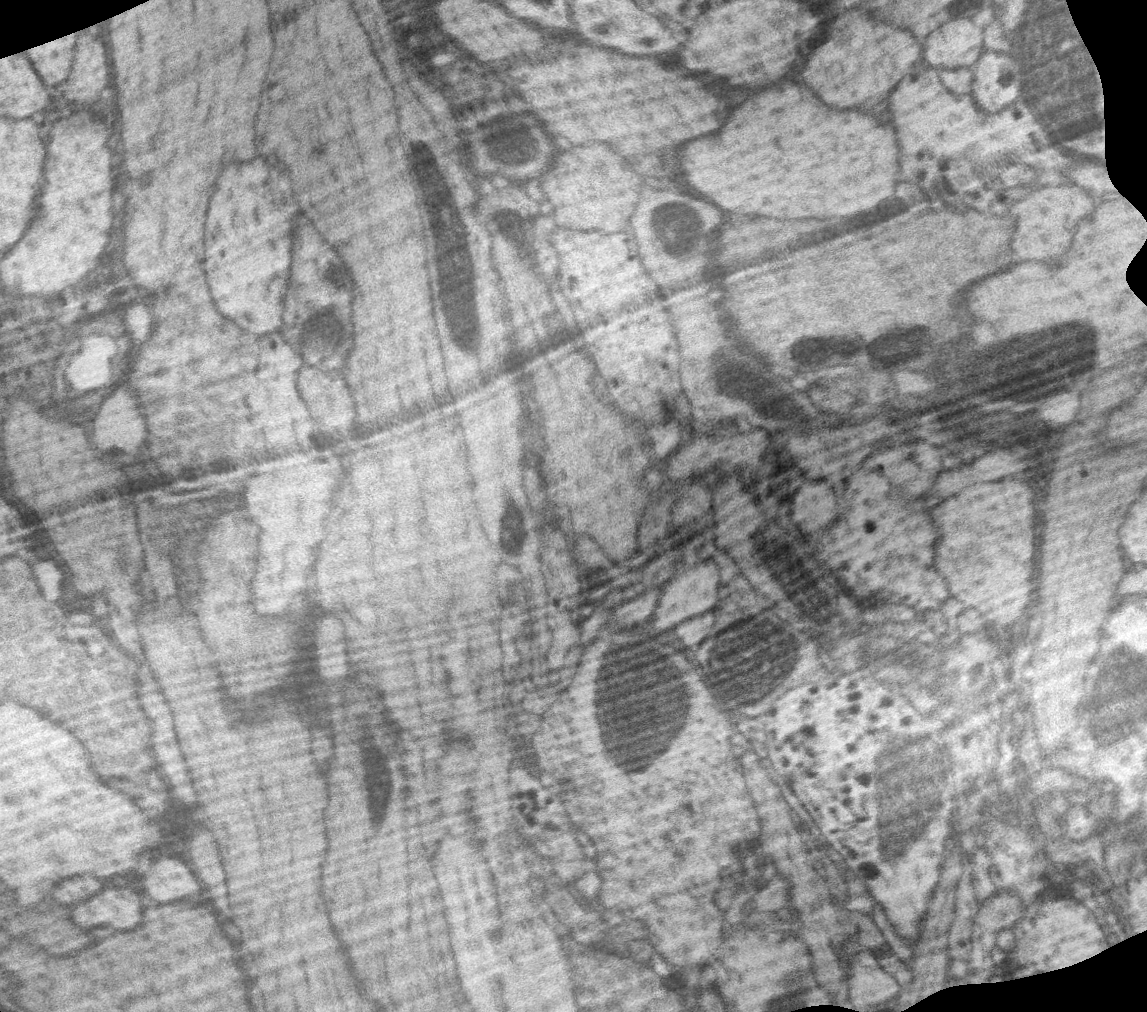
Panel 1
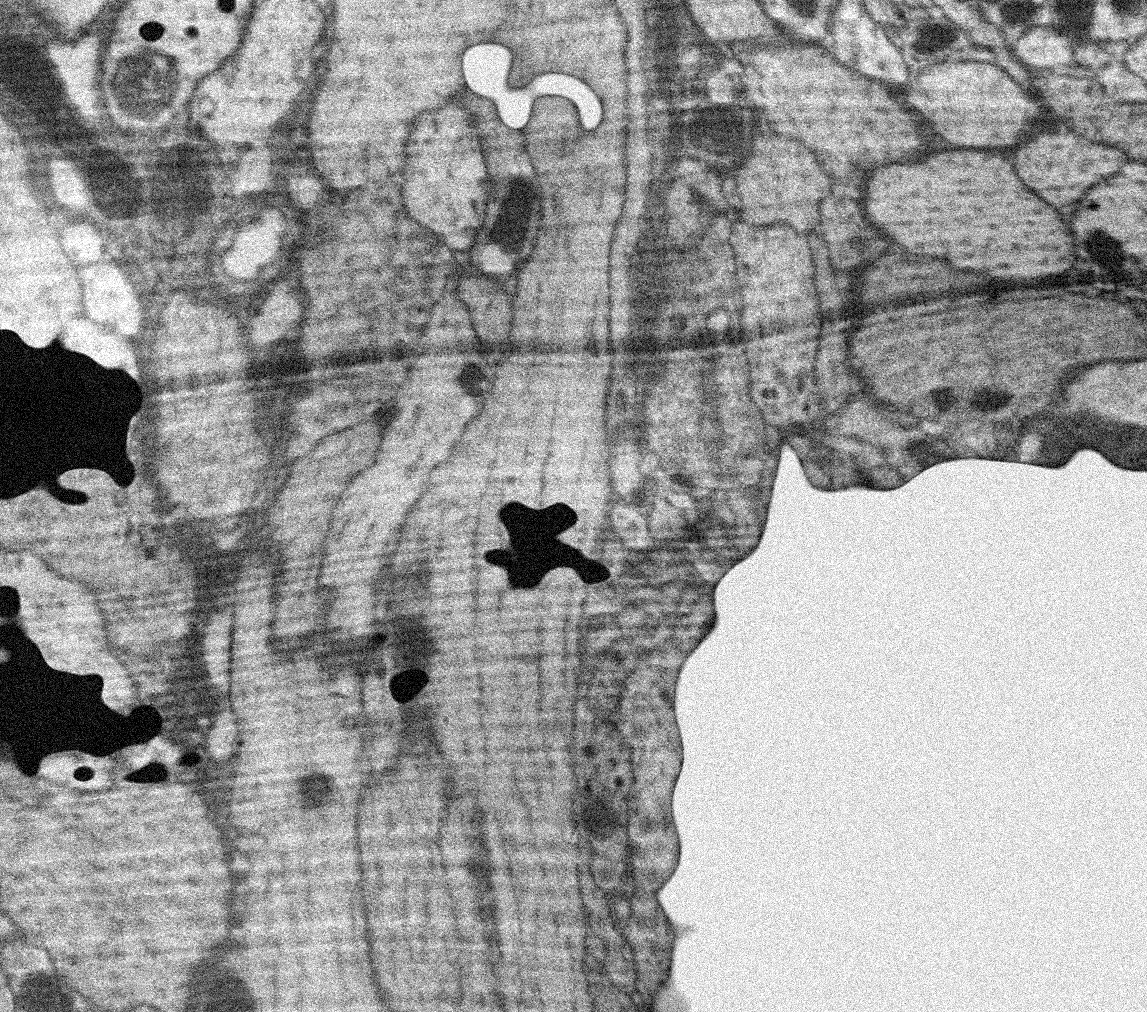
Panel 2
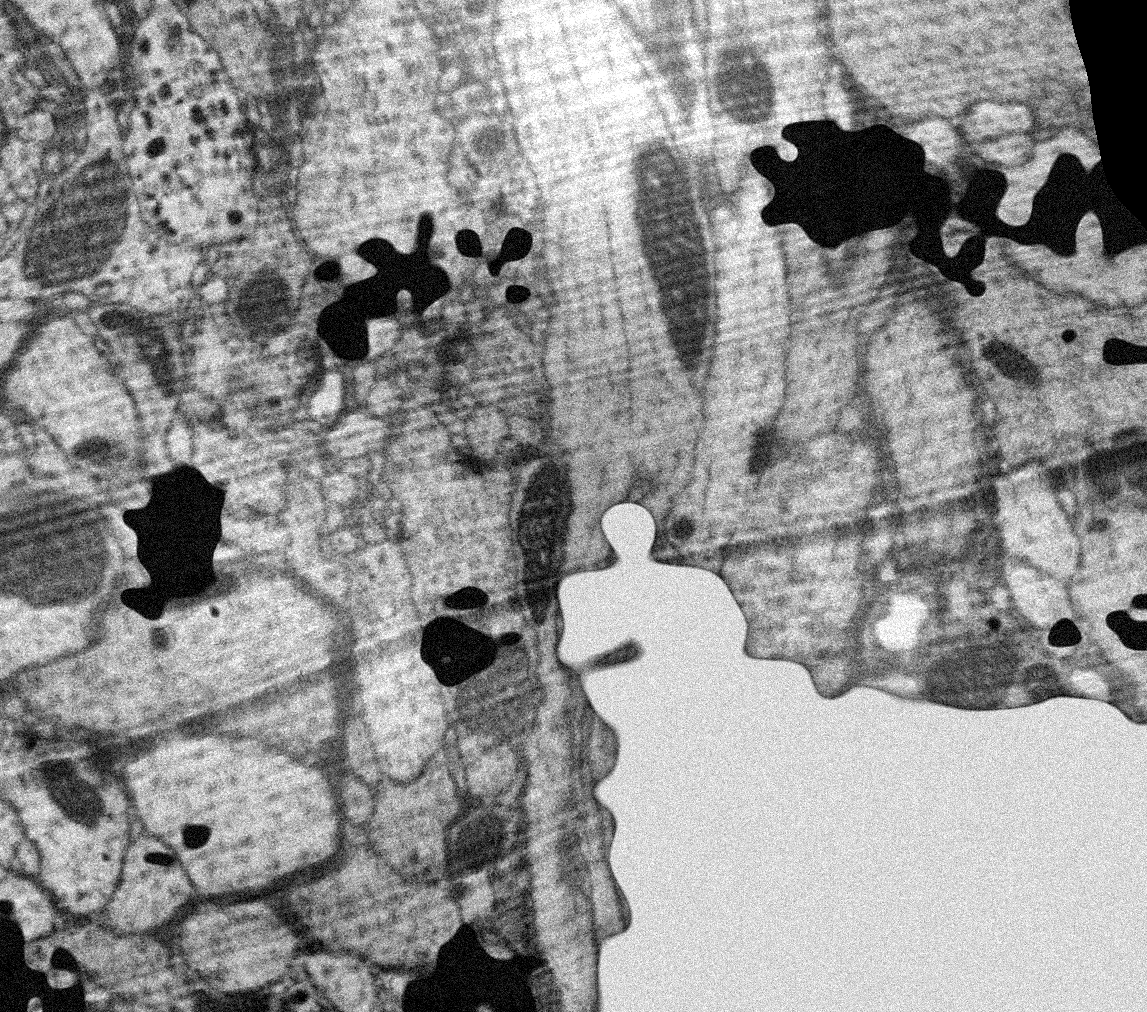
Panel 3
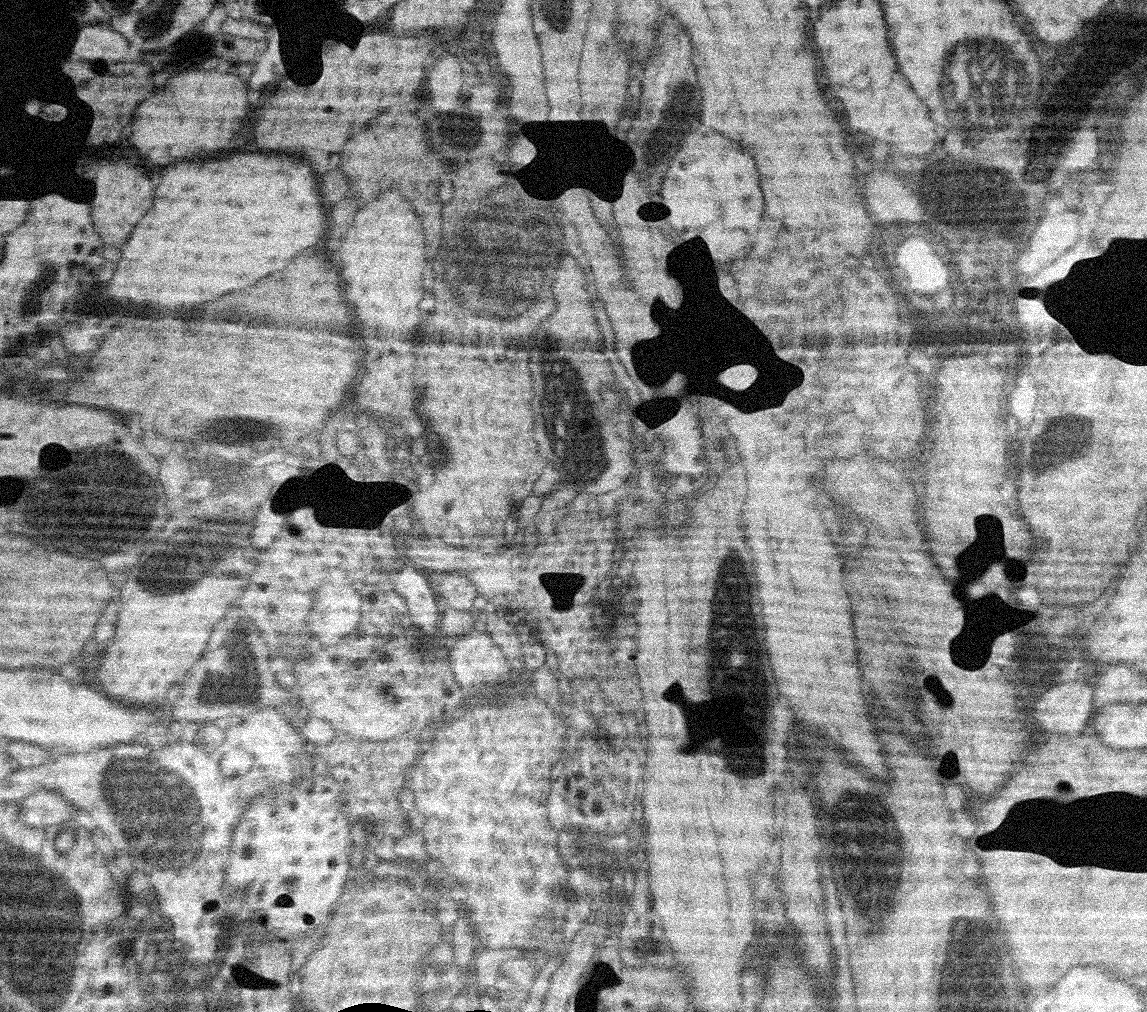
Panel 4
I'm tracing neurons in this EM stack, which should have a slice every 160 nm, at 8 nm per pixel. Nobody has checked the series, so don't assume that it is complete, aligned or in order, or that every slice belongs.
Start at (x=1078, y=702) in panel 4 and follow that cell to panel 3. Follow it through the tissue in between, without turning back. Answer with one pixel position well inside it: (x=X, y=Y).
(x=932, y=141)

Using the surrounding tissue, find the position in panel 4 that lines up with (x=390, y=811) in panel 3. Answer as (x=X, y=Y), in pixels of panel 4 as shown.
(x=356, y=185)

